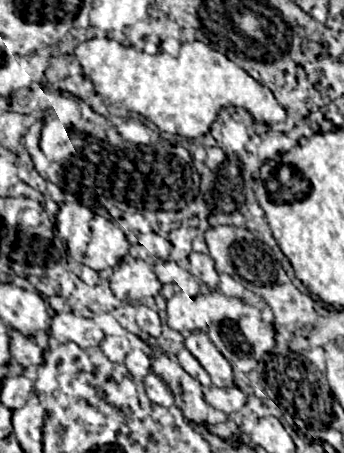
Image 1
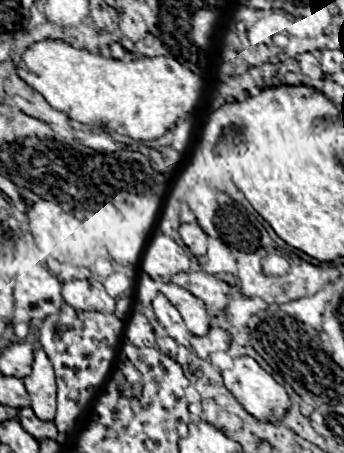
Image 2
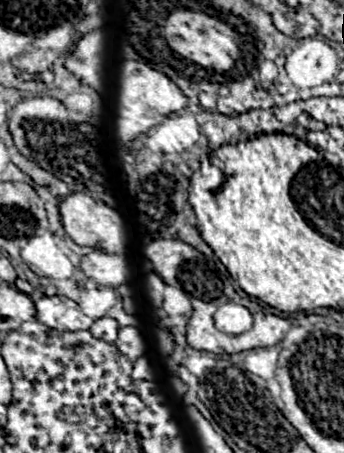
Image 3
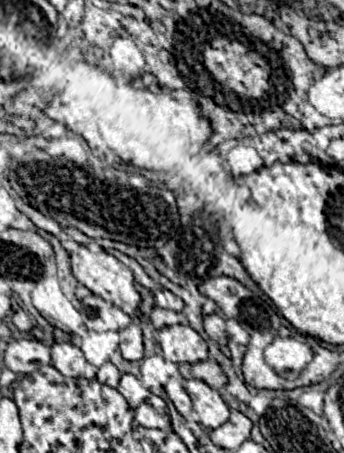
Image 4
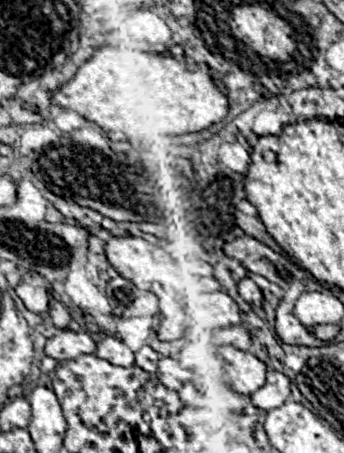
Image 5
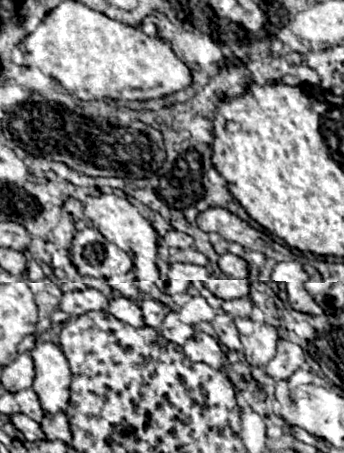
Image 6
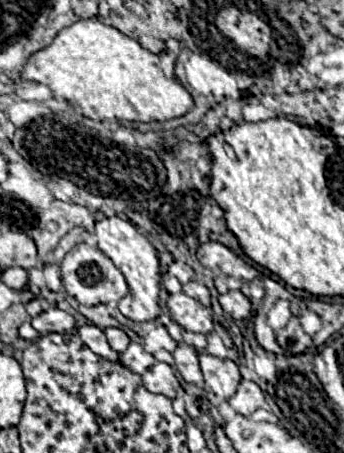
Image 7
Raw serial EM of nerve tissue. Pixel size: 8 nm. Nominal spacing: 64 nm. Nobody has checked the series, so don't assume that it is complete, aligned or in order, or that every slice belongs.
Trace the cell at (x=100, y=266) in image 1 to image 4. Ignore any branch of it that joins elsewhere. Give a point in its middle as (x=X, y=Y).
(x=104, y=275)

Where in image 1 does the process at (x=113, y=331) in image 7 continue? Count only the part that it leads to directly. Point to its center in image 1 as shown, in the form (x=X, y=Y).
(x=116, y=348)

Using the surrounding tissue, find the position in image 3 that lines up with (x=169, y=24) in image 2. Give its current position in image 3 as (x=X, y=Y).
(x=143, y=27)

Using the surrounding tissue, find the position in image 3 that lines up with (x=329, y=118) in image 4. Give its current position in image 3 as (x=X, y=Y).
(x=296, y=90)

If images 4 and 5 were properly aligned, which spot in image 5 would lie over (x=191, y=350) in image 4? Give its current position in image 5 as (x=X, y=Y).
(x=221, y=311)

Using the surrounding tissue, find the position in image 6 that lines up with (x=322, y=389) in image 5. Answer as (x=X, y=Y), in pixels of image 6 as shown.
(x=331, y=356)

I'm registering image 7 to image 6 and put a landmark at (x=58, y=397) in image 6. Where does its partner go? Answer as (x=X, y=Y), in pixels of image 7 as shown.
(x=13, y=413)

